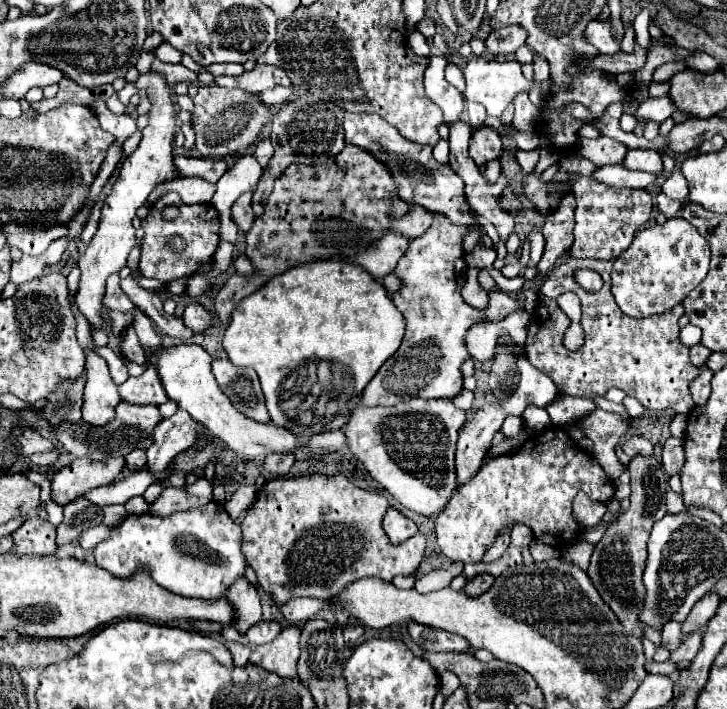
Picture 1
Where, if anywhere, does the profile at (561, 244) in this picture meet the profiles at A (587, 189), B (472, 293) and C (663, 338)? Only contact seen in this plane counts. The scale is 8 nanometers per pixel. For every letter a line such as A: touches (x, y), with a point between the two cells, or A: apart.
A: touches (573, 219)
B: apart
C: touches (558, 262)

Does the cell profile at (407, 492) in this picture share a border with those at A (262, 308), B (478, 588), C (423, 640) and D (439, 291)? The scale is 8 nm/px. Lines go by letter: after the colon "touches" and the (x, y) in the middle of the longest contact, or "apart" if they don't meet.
A: touches (350, 416)
B: apart
C: apart
D: touches (406, 401)

